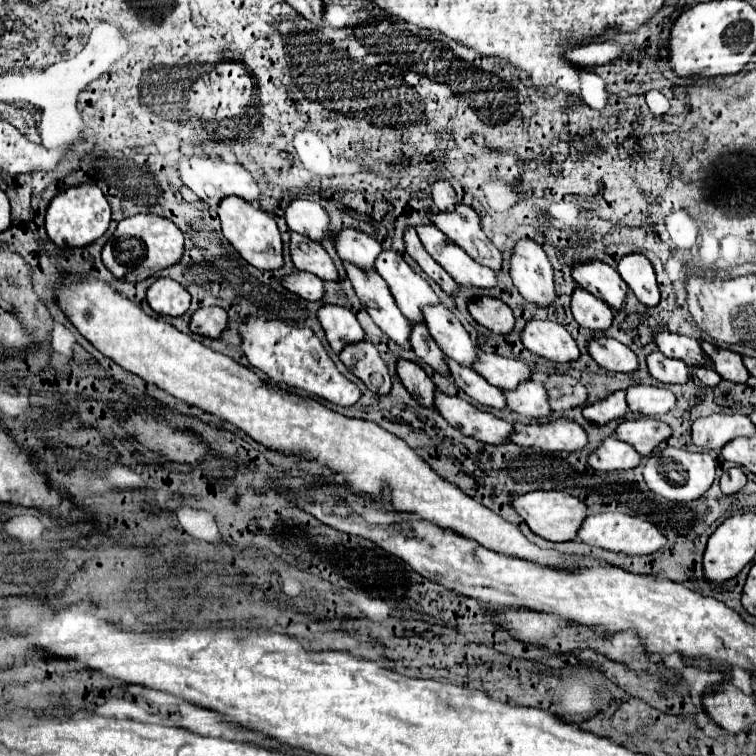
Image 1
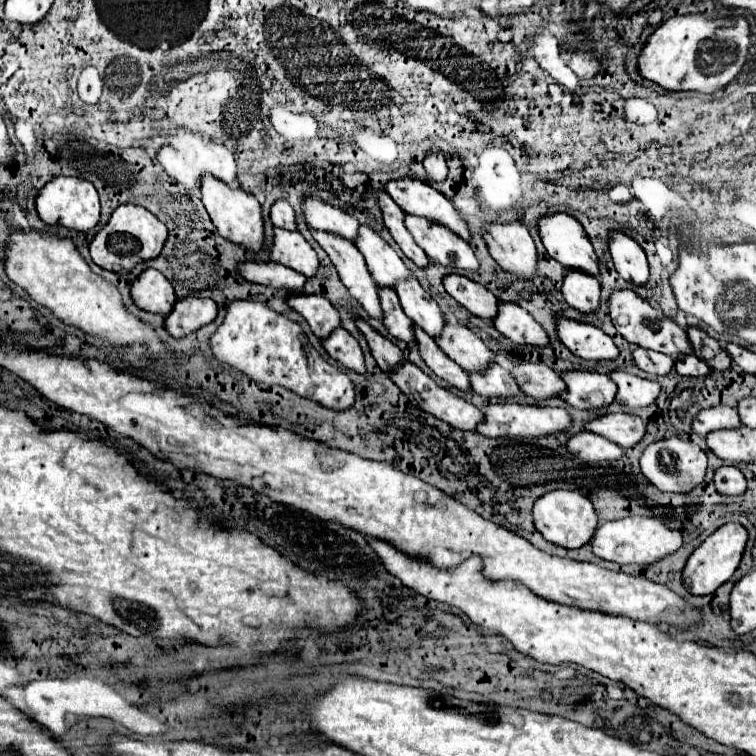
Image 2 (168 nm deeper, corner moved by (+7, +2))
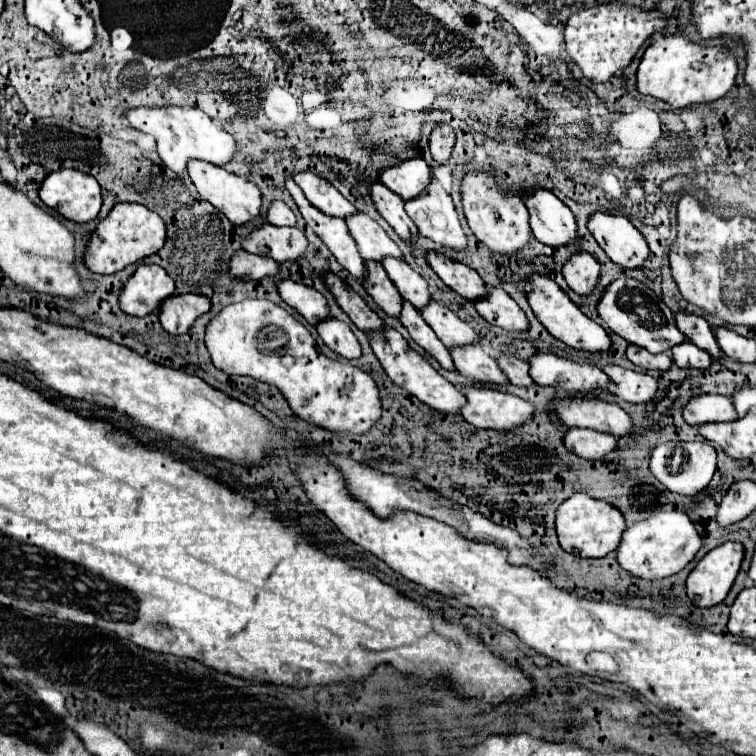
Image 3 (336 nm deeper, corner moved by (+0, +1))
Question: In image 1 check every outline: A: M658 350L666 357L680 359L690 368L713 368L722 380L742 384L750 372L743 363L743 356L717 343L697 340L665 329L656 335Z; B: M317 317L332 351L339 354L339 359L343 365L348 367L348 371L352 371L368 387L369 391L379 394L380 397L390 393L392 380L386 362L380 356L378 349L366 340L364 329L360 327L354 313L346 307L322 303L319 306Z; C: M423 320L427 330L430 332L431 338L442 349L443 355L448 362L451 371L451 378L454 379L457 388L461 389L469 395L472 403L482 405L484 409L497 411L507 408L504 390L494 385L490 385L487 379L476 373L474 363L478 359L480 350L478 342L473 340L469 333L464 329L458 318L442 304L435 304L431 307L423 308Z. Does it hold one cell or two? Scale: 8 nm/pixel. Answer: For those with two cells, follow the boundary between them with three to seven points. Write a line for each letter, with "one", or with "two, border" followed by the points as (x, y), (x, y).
A: two, border (700, 340), (699, 345), (713, 363), (713, 367)
B: two, border (365, 340), (348, 344), (339, 354)
C: two, border (446, 358), (449, 357), (463, 366), (468, 366), (472, 369)

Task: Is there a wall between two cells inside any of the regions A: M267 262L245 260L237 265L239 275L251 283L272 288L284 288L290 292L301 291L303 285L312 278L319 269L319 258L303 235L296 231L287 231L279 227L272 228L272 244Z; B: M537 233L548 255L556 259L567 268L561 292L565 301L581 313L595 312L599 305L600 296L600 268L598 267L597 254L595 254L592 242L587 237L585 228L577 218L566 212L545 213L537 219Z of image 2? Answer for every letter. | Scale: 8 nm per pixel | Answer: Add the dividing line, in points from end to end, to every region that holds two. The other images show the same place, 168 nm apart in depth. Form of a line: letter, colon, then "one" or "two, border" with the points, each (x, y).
A: two, border (269, 260), (284, 264), (307, 278)
B: two, border (567, 268), (577, 268), (598, 278)

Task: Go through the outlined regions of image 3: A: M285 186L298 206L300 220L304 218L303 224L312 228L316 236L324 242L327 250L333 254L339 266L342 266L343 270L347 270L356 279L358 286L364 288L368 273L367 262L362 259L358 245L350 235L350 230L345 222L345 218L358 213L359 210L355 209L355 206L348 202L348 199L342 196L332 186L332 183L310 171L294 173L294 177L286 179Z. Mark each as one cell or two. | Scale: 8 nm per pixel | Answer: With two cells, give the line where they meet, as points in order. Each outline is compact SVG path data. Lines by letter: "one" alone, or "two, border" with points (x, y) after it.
A: two, border (293, 177), (293, 181), (303, 196), (312, 205), (324, 213), (344, 219)

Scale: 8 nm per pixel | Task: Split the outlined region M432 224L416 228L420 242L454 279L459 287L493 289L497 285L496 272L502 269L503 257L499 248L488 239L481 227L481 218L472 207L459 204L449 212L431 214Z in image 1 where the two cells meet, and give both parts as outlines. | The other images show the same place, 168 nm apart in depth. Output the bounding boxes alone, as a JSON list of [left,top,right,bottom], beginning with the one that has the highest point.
[[431,204,502,272],[416,224,496,289]]

